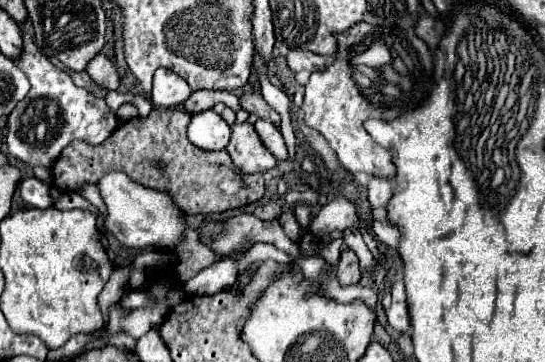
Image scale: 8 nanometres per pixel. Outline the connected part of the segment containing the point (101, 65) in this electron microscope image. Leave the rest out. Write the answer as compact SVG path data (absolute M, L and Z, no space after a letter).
M100 52L92 58L92 62L86 66L86 72L102 88L116 90L120 84L120 74L118 74L116 66L106 58L104 52Z

